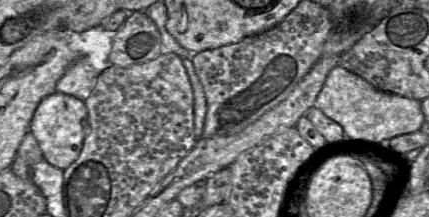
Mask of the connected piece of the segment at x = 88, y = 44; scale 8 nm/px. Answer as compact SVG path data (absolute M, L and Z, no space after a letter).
M96 26L81 33L69 33L66 41L71 50L85 58L100 74L110 65L108 58L115 34L114 31Z

